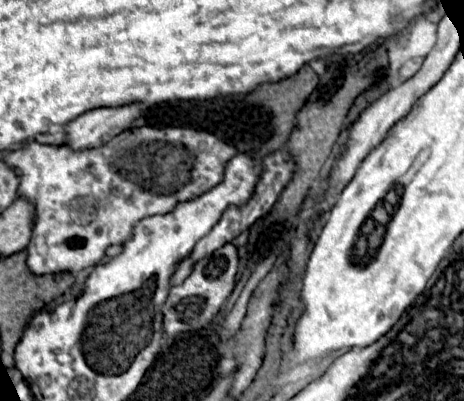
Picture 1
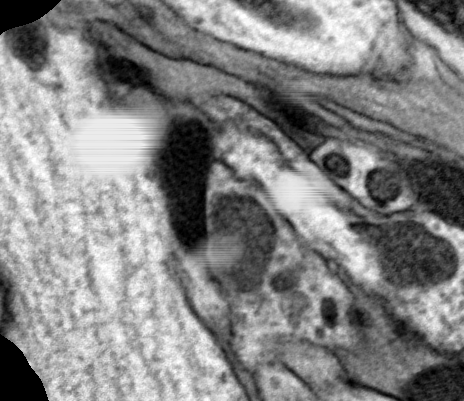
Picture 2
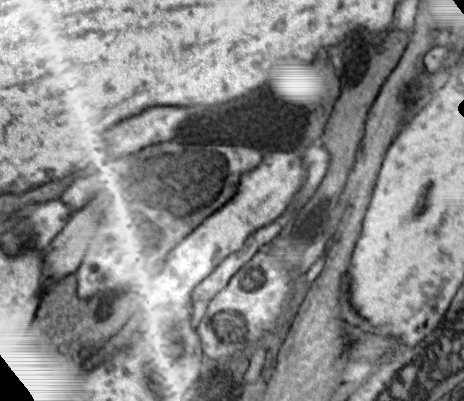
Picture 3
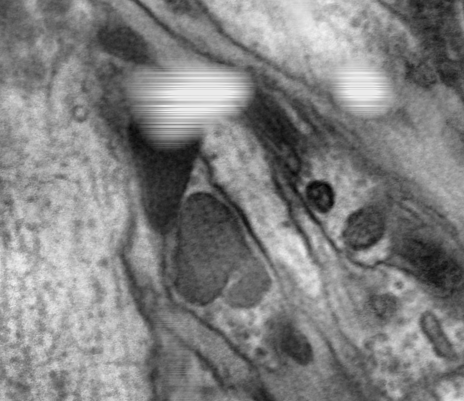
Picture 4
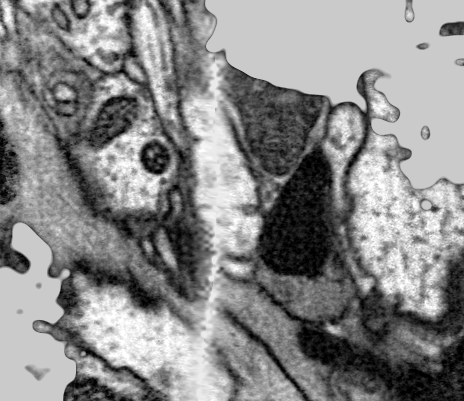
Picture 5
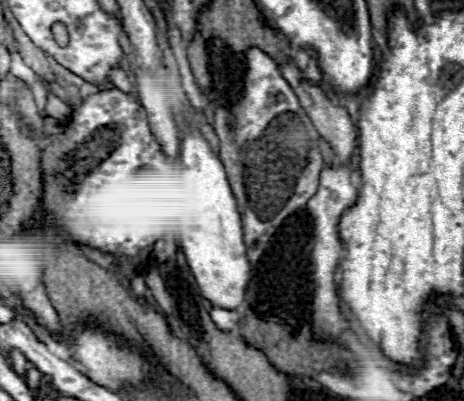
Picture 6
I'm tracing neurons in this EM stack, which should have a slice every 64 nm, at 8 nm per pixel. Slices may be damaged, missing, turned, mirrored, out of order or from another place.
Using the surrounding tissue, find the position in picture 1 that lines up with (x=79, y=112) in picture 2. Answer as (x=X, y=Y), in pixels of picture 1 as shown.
(x=301, y=18)

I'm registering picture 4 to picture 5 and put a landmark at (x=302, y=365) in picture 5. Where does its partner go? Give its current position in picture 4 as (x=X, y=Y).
(x=125, y=13)

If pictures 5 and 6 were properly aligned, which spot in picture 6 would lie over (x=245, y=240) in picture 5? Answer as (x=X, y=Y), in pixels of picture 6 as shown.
(x=230, y=283)

